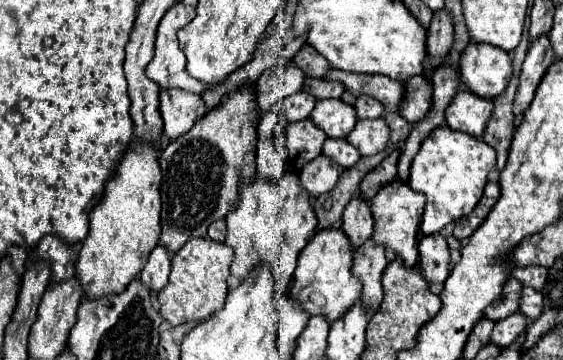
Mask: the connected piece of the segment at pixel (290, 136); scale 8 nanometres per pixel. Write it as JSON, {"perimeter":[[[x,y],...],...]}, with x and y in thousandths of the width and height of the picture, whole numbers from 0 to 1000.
{"perimeter":[[[547,325],[540,336],[512,342],[512,353],[494,347],[487,364],[487,403],[497,425],[508,425],[508,453],[522,469],[561,442],[572,425],[572,397],[579,392],[575,364]]]}

